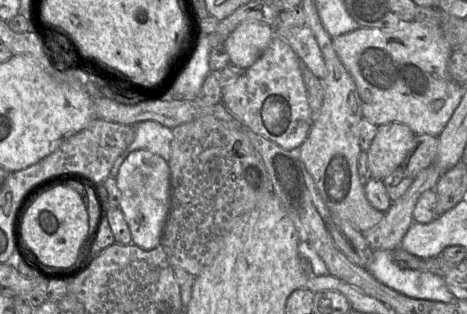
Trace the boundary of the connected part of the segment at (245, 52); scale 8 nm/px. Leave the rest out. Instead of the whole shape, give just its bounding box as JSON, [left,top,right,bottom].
[223,21,273,69]

